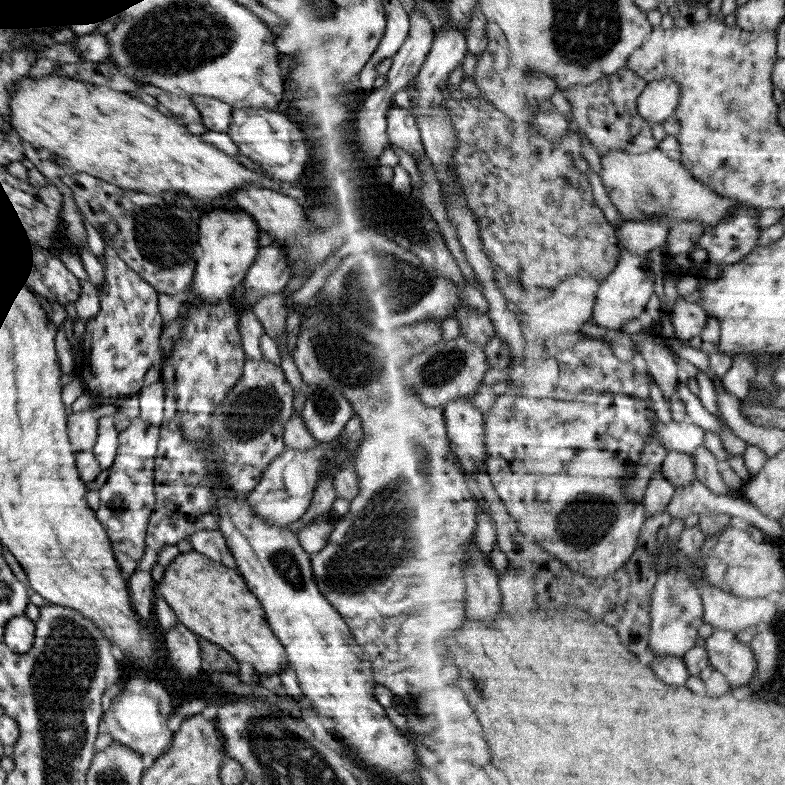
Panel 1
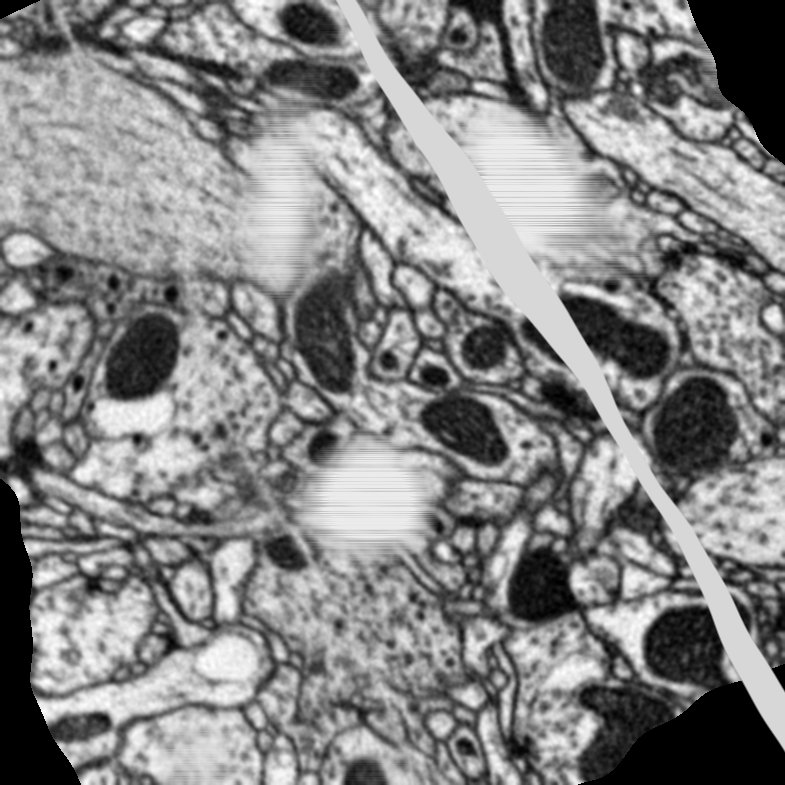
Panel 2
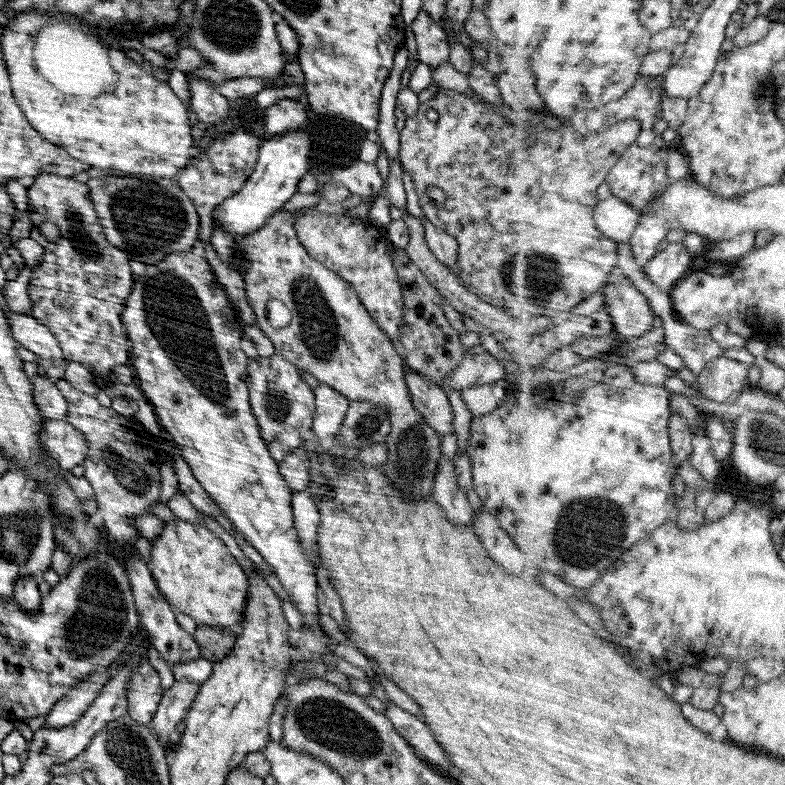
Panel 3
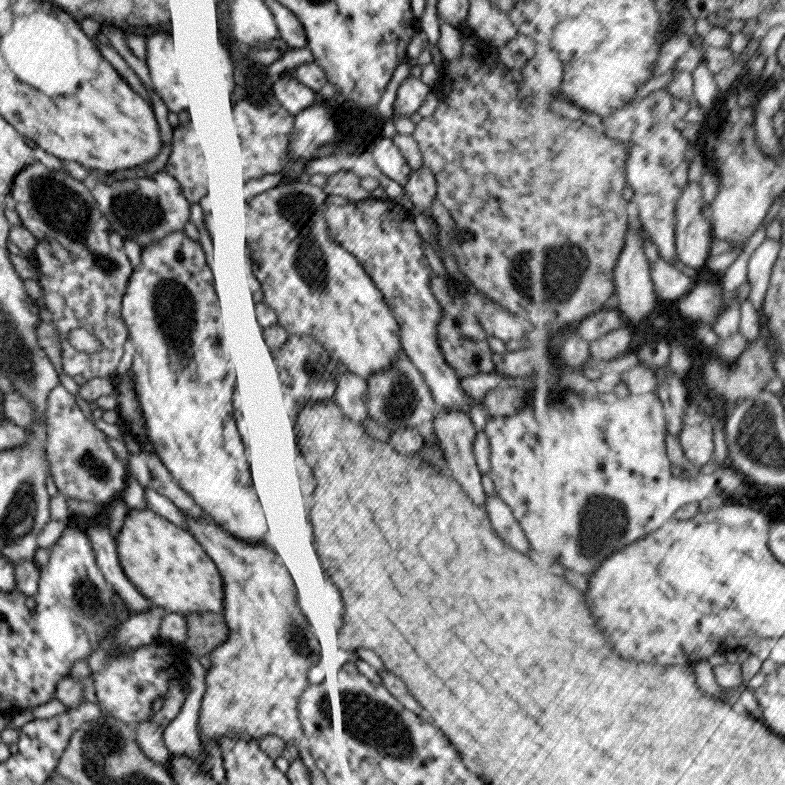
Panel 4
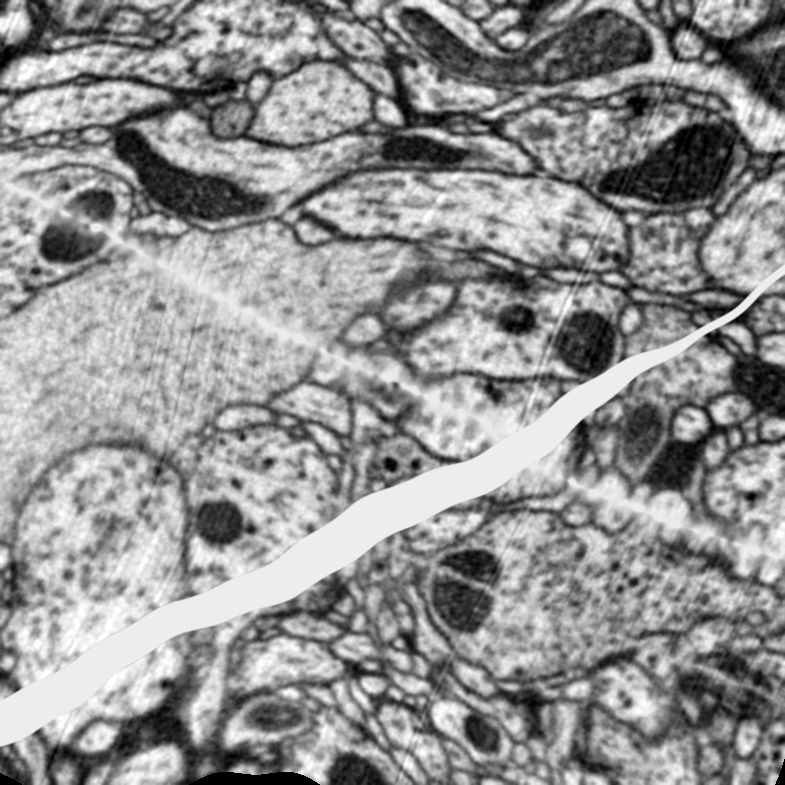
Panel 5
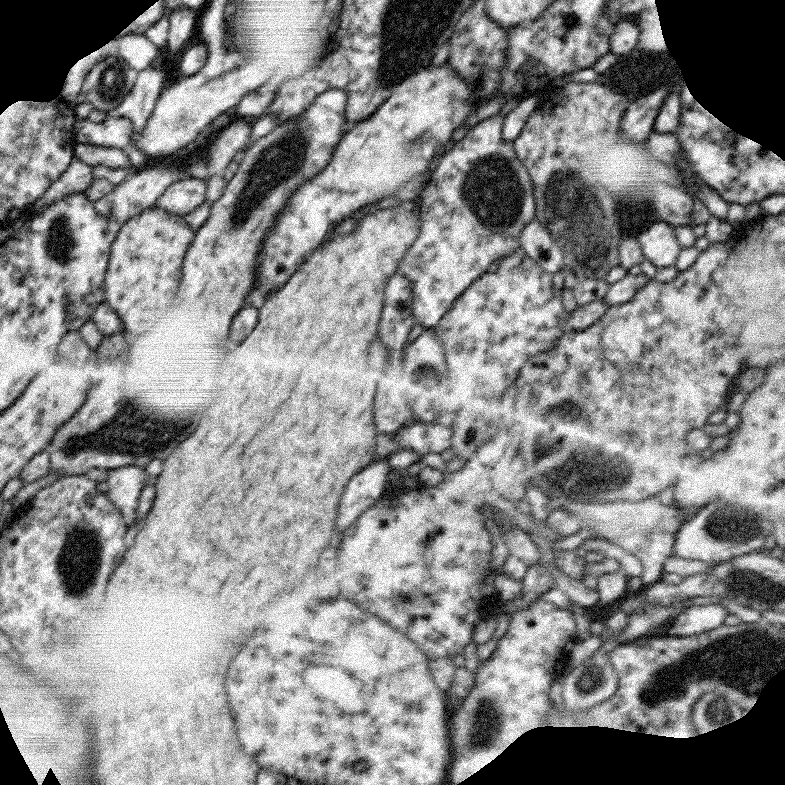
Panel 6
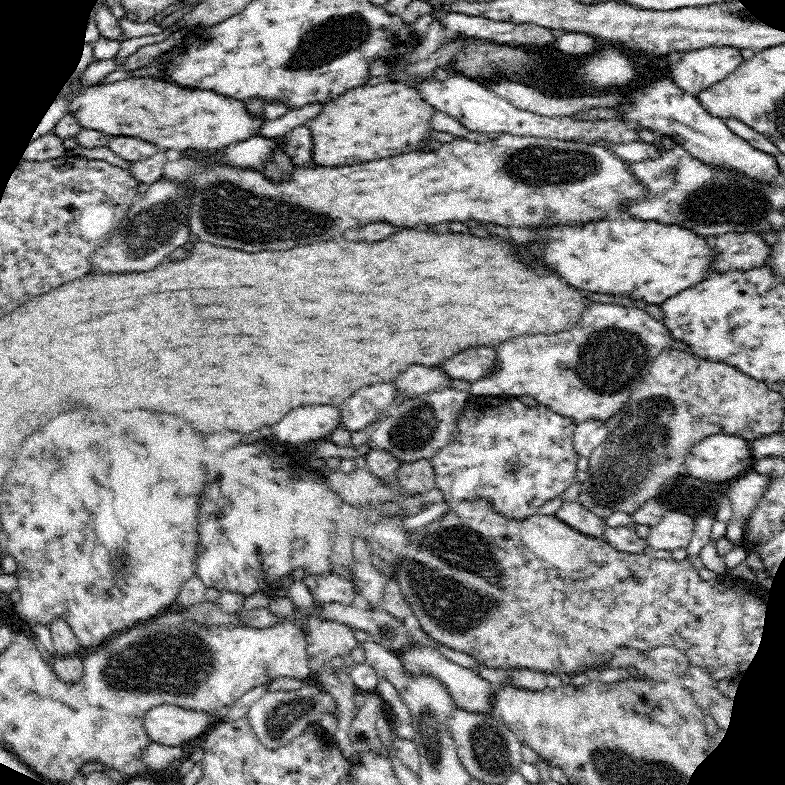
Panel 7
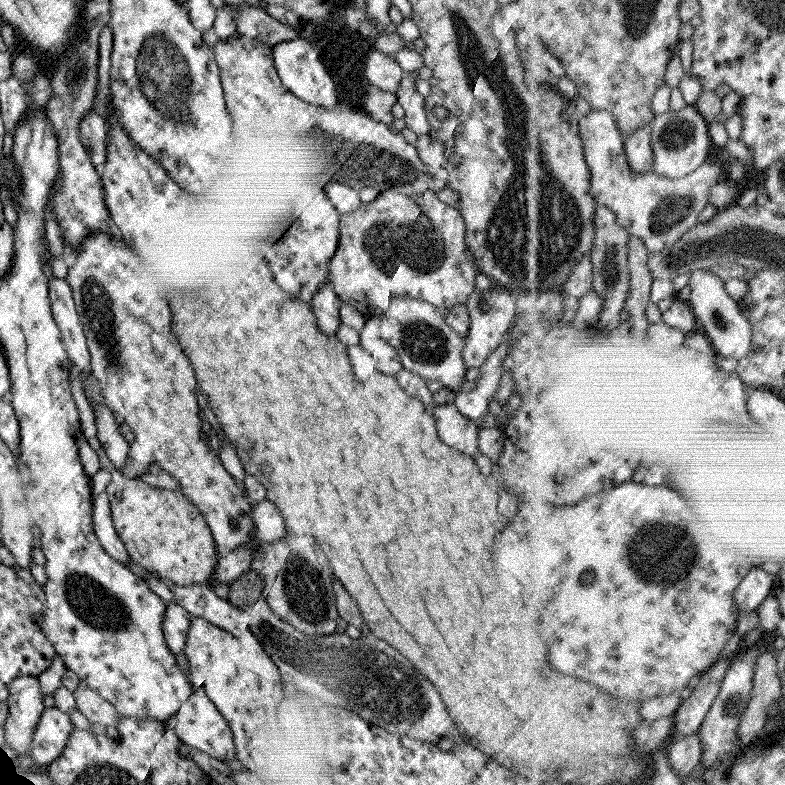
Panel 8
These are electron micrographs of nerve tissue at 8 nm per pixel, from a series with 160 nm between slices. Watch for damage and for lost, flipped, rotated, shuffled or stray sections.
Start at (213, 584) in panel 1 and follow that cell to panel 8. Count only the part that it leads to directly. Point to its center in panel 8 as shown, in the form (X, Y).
(161, 530)

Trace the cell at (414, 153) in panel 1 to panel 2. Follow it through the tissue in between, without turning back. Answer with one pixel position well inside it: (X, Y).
(479, 634)

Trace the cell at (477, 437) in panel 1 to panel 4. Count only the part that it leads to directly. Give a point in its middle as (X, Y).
(381, 233)

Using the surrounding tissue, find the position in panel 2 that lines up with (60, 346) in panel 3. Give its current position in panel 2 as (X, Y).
(730, 266)

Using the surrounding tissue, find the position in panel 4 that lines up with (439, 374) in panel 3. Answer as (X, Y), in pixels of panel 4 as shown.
(458, 371)

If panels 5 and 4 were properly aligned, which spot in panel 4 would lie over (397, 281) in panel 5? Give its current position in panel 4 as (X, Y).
(307, 377)

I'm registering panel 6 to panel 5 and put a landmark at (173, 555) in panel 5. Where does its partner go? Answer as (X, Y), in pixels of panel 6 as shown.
(389, 660)

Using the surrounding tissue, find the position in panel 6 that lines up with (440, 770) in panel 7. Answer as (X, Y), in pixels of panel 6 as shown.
(736, 571)

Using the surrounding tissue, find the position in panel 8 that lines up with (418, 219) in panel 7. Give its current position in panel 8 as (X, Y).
(221, 454)

